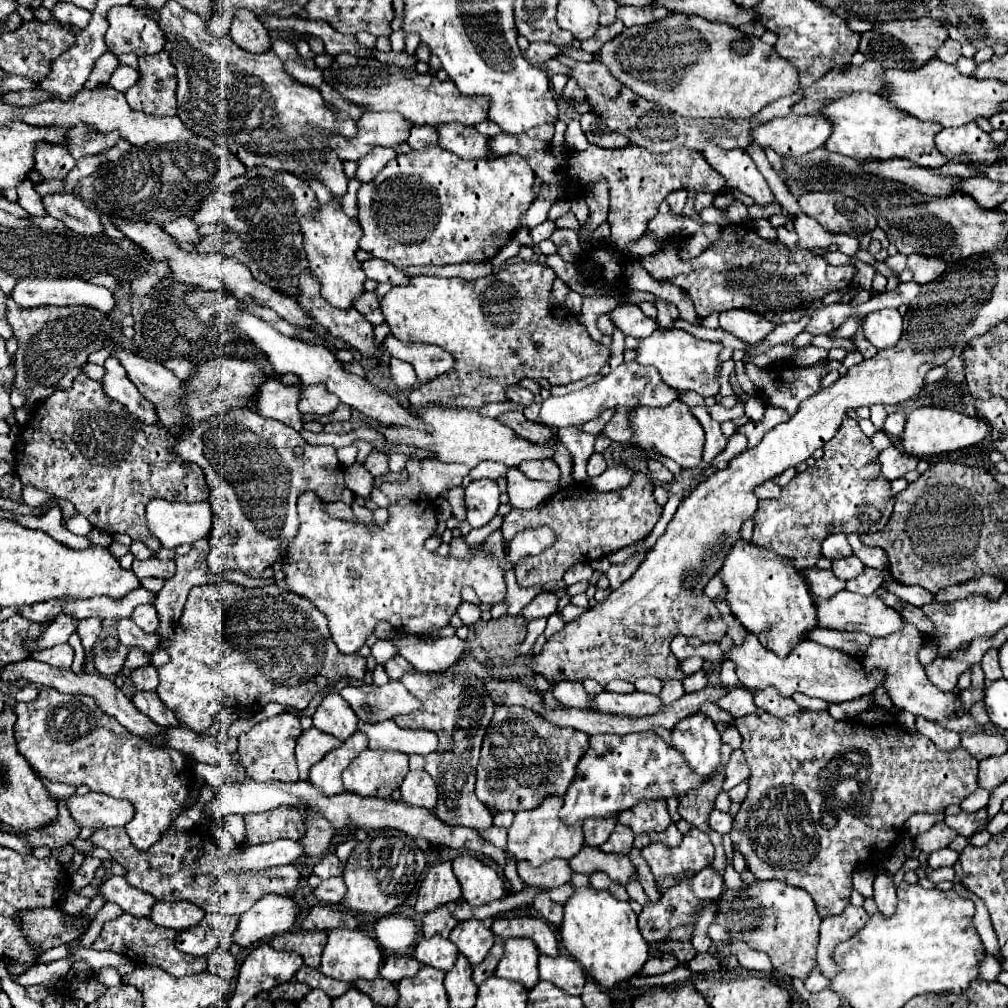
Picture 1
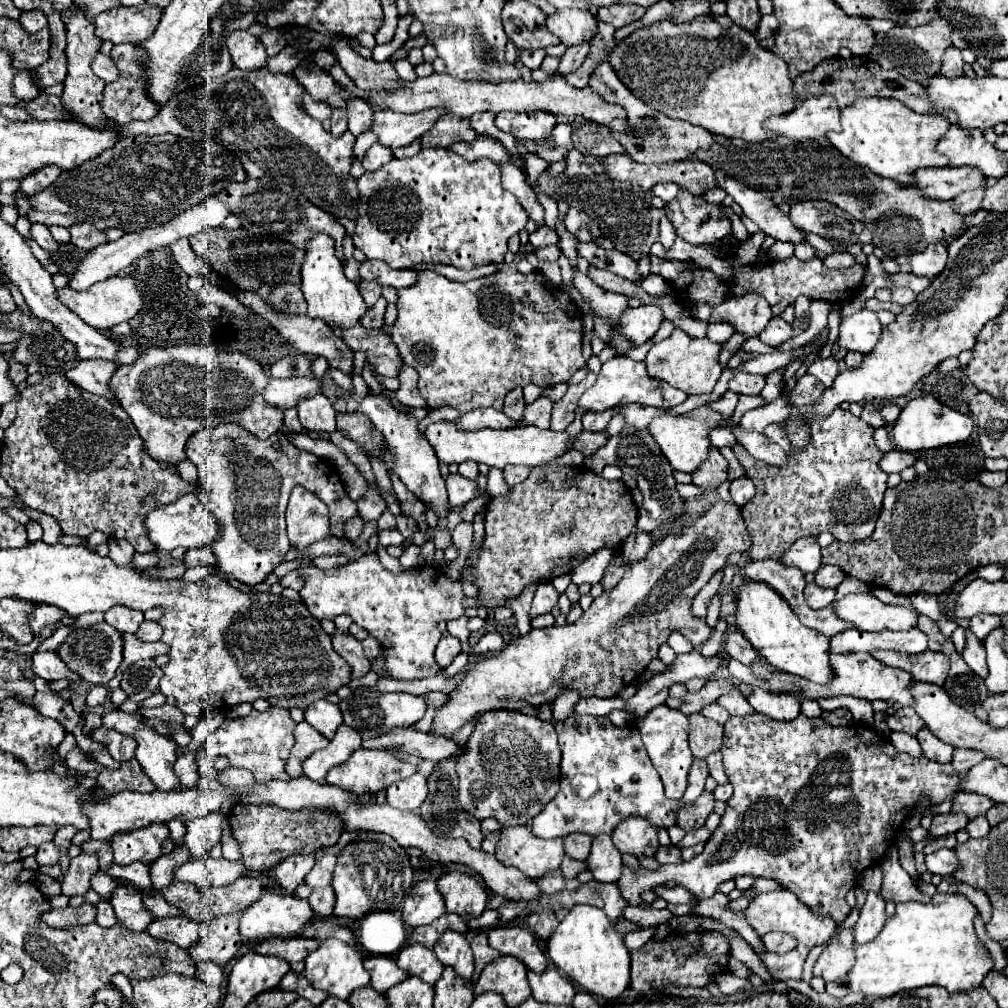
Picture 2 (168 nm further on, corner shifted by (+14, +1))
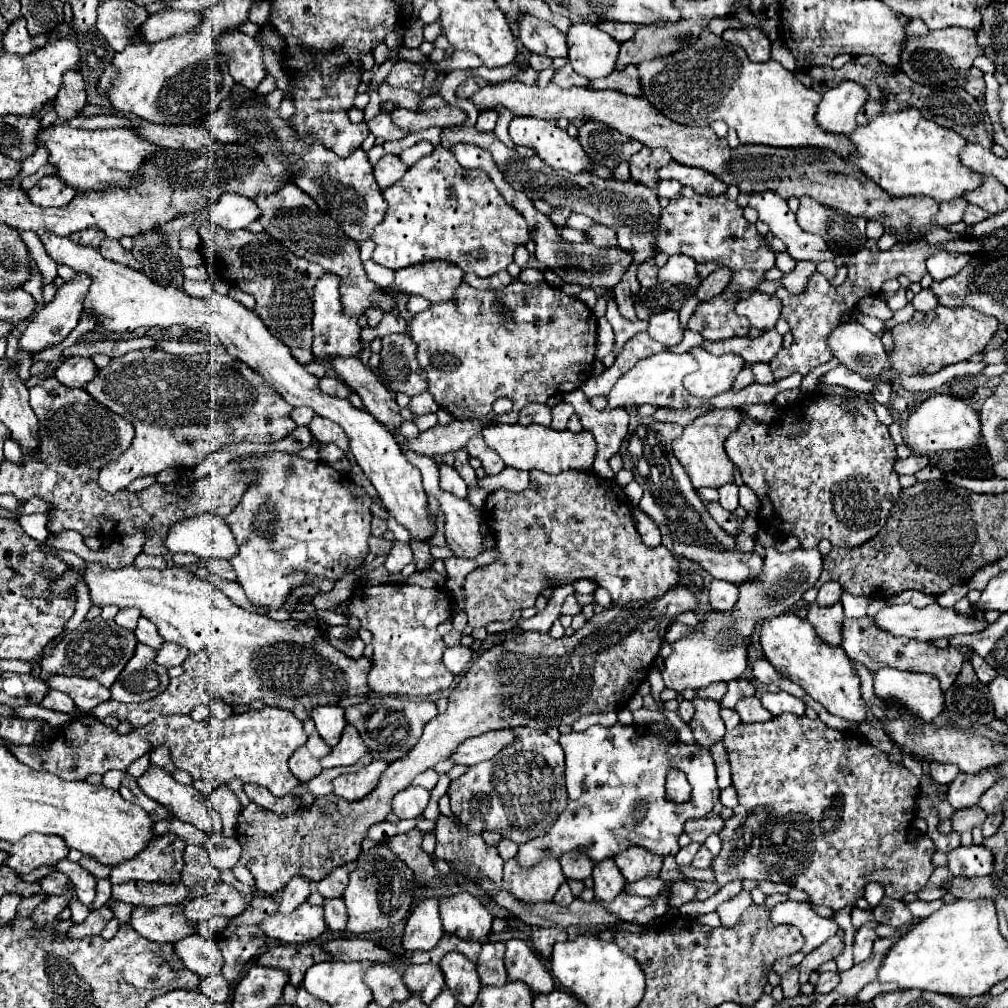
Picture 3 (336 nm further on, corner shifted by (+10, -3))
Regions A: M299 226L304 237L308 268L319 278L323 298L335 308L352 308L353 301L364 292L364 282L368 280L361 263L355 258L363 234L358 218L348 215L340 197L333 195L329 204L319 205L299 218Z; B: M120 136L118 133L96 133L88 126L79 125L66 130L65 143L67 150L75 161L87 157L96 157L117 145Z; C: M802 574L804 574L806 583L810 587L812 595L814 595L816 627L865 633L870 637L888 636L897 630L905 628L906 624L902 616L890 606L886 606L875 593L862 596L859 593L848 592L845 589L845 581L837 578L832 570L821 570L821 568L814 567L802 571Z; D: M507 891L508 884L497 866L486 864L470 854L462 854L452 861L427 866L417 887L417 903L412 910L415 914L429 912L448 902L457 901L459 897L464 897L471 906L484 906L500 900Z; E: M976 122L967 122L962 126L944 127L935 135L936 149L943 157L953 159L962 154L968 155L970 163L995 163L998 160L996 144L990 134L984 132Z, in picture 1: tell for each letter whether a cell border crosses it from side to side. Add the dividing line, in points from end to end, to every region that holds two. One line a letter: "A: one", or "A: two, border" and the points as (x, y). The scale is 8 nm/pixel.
A: one
B: one
C: two, border (844, 589), (840, 589), (828, 597), (814, 597)
D: two, border (452, 861), (451, 869), (461, 888), (462, 896)
E: one

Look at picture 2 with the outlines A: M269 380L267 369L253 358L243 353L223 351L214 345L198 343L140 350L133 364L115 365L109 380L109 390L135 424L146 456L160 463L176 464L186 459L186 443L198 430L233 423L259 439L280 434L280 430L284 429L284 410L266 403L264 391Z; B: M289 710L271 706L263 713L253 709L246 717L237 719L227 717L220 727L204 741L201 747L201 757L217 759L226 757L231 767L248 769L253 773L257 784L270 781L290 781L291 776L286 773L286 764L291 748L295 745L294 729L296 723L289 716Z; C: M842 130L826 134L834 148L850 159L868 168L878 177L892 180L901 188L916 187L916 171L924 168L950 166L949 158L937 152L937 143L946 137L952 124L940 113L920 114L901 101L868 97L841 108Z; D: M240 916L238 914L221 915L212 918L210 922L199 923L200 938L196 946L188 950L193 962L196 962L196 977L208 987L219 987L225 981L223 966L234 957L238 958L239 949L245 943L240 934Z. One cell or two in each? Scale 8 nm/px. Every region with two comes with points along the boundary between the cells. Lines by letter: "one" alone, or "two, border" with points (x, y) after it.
A: one
B: one
C: one
D: two, border (196, 962), (207, 959), (222, 967)

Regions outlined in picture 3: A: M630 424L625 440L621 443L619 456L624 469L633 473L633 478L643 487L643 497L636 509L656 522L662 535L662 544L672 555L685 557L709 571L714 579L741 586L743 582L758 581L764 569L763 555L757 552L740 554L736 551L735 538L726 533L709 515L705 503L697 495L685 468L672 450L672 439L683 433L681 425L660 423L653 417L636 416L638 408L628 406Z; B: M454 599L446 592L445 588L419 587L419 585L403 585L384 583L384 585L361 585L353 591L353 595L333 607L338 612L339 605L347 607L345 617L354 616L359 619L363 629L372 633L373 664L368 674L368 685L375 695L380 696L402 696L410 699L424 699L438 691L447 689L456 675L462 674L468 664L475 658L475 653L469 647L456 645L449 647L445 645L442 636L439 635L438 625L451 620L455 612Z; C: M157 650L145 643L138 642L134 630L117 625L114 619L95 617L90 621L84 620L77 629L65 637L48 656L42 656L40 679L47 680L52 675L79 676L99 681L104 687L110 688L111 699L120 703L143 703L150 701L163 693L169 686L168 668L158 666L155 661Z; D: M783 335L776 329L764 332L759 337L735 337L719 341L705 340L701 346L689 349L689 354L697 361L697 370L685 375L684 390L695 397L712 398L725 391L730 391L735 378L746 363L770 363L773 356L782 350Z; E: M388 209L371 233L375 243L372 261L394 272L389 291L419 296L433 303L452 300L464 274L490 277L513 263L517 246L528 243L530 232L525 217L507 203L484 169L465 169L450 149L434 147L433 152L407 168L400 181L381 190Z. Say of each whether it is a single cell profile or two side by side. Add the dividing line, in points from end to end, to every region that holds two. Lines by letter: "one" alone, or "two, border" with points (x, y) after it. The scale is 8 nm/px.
A: one
B: two, border (448, 648), (442, 653), (441, 660), (455, 675)
C: two, border (138, 642), (133, 654), (112, 682), (111, 687)
D: two, border (701, 346), (715, 354), (734, 353), (746, 362)
E: two, border (394, 272), (398, 268), (411, 264), (440, 259), (449, 260), (456, 264), (463, 274)

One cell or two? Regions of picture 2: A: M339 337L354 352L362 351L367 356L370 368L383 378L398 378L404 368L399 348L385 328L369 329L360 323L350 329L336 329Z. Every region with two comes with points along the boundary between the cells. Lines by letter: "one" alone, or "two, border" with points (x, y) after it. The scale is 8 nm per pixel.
A: one

